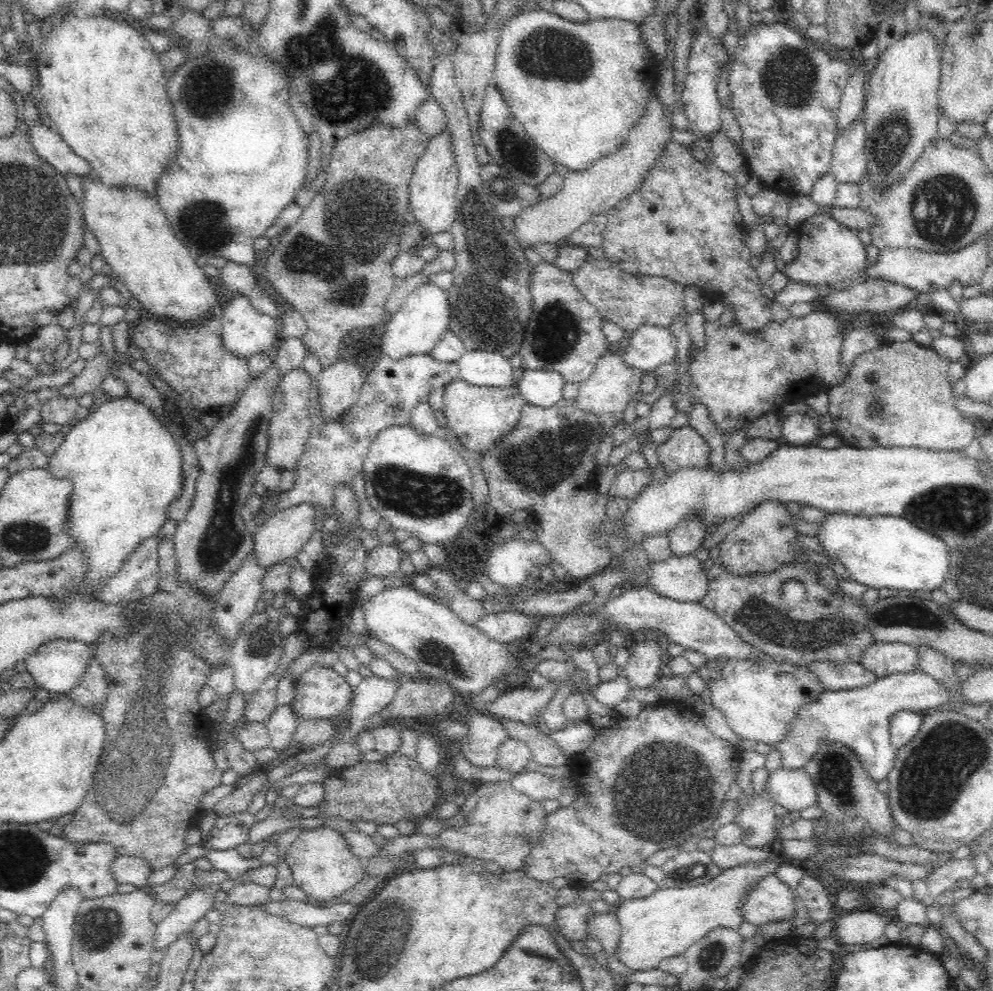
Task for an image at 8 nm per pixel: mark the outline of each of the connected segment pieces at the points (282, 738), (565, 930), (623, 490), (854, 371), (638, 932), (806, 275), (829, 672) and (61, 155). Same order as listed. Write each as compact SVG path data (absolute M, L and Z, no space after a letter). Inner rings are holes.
M290 705L276 707L265 723L271 748L277 752L281 752L291 745L292 735L296 732L296 727L299 726Z
M578 899L576 904L559 908L557 911L556 922L560 934L569 941L582 940L586 936L586 916L593 914L593 911L587 905L588 903Z
M627 467L623 471L617 471L607 500L610 498L621 498L630 502L643 491L644 485L650 483L652 480L650 469L634 471Z
M913 341L904 343L886 343L882 348L864 352L860 358L856 359L852 365L849 375L839 384L826 390L829 399L829 414L832 419L833 434L841 441L842 446L852 448L892 448L892 447L918 447L930 448L934 450L962 450L968 447L974 440L976 432L976 420L971 417L964 417L954 406L955 397L952 395L951 383L947 379L950 360L938 355L932 348L924 348L921 345L915 344Z
M774 854L770 860L756 865L738 865L723 870L714 880L698 888L668 888L658 890L650 898L630 900L613 907L618 921L620 936L614 955L632 973L658 968L661 960L682 955L683 952L702 940L718 926L738 928L744 922L740 915L741 899L766 874L774 874L774 868L789 864L781 854Z
M826 211L805 220L797 231L798 257L786 265L783 274L792 282L814 285L821 292L822 299L833 292L844 292L852 285L868 282L868 255L866 246L853 229L828 217Z
M818 661L809 671L821 680L828 691L862 688L879 679L872 671L858 663L834 665L830 661Z
M43 123L32 124L28 128L28 138L33 151L63 174L78 174L82 177L92 171L86 160L66 144L58 131Z

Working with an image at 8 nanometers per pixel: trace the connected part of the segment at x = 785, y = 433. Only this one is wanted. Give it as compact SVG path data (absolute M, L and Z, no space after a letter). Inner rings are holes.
M793 413L780 419L780 437L784 438L788 445L809 447L817 444L822 435L817 422L806 415Z

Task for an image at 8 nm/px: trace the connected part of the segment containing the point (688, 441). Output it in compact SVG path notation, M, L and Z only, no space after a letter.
M692 427L674 429L670 438L655 449L659 466L666 475L680 469L708 467L710 447Z

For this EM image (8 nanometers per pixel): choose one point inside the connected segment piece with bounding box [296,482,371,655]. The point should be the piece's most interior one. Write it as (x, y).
(342, 569)

